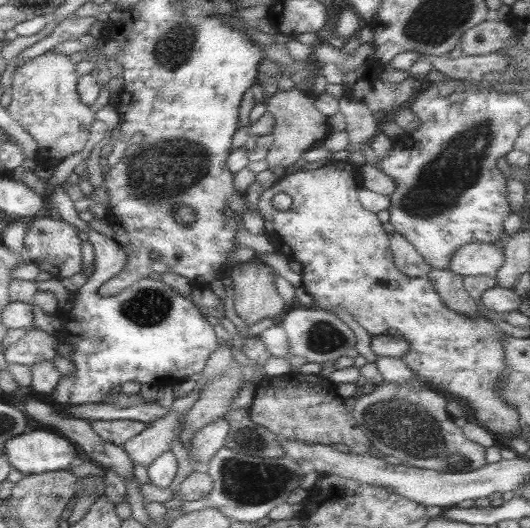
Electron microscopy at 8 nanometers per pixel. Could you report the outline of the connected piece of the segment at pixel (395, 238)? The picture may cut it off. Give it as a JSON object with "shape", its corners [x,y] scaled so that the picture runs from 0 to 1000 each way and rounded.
{"shape":[[[747,438],[734,443],[734,468],[742,496],[751,515],[774,527],[804,525],[811,517],[811,504],[804,500],[792,479],[766,455],[762,445]]]}

